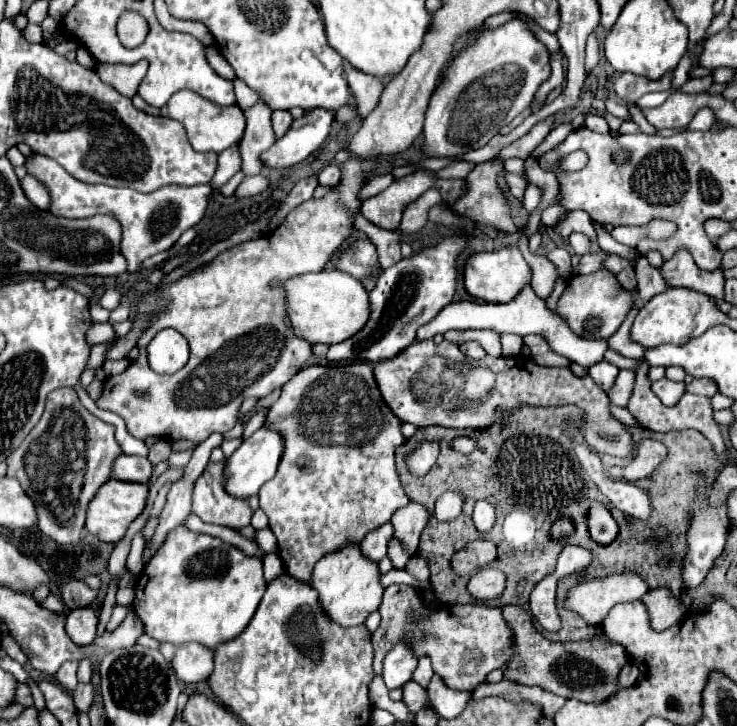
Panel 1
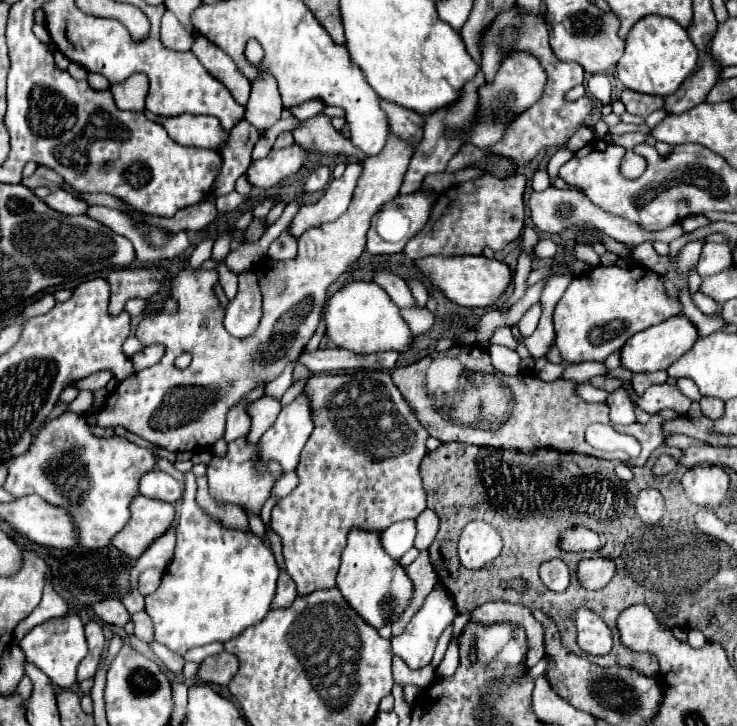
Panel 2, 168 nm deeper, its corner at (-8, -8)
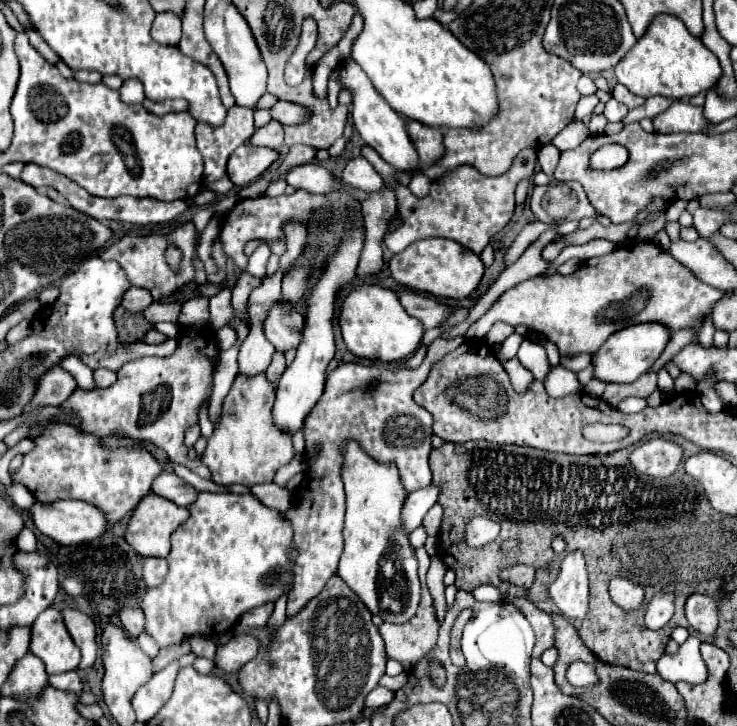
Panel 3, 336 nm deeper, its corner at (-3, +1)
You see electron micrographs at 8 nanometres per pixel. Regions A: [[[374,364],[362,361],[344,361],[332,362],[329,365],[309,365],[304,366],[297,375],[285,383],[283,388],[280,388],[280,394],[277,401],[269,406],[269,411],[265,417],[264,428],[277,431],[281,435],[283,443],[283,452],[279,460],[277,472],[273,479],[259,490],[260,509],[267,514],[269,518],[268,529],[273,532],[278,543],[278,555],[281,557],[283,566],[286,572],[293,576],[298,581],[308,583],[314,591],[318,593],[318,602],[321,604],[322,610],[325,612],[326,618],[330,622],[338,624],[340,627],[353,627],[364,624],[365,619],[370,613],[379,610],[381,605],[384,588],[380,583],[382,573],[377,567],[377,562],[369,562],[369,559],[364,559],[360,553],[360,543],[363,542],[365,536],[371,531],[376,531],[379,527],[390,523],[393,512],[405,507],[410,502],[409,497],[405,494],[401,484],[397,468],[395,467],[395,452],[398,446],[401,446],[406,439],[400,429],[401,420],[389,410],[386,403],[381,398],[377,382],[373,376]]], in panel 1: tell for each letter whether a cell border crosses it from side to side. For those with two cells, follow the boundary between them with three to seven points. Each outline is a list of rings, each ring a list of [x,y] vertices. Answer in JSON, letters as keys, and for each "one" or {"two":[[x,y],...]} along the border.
{"A":{"two":[[358,546],[348,545],[321,558],[312,568],[308,582]]}}

